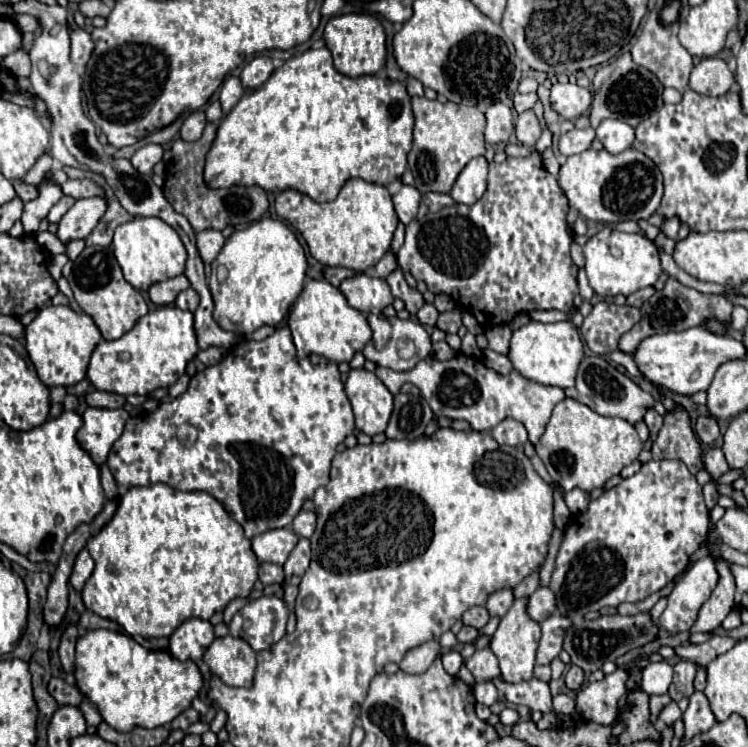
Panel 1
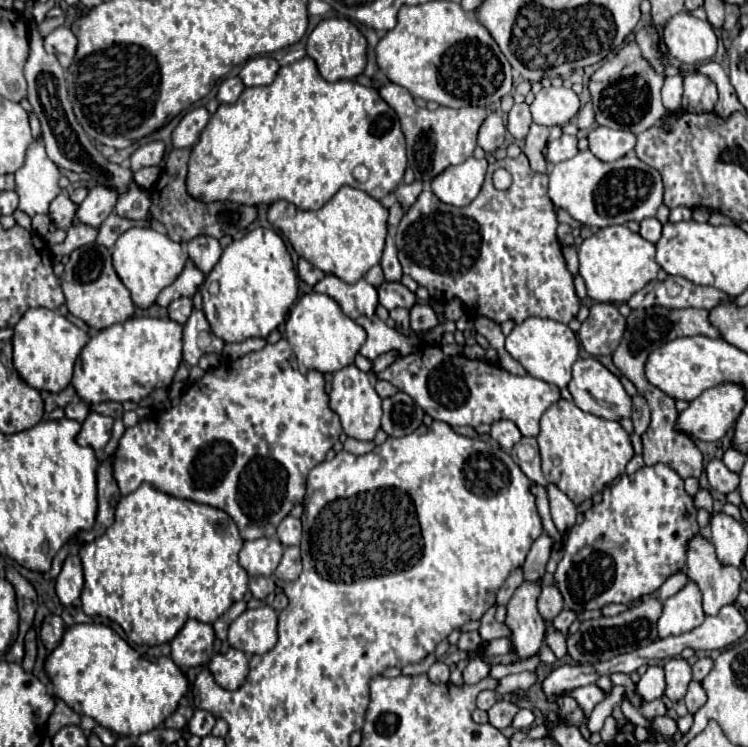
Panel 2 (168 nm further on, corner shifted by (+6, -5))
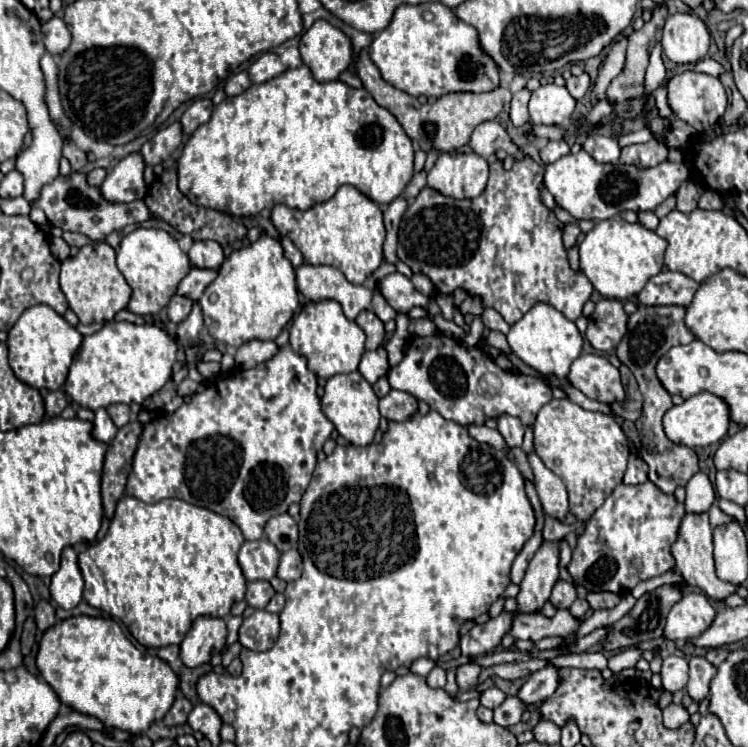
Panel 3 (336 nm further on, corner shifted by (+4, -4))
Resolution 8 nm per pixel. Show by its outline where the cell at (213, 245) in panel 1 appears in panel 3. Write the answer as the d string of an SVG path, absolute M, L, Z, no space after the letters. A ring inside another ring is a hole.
M199 240L199 242L193 242L193 246L189 250L189 260L197 268L217 270L219 264L223 264L225 254L223 254L223 248L221 248L219 242L215 242L215 240Z

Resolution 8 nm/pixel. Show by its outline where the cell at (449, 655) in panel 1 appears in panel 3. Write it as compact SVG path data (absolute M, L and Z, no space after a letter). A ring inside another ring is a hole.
M435 666L435 668L427 674L427 684L429 684L431 688L443 688L443 686L445 686L445 670L439 668L439 666Z

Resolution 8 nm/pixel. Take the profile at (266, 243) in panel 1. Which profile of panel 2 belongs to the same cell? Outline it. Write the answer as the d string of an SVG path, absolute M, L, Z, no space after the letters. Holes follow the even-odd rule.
M253 229L243 239L233 241L221 255L219 263L213 267L213 271L207 275L203 287L203 313L217 337L221 337L225 343L239 343L249 337L267 337L271 331L275 331L287 317L289 307L297 299L297 273L293 269L291 255L283 243L283 239L273 229Z

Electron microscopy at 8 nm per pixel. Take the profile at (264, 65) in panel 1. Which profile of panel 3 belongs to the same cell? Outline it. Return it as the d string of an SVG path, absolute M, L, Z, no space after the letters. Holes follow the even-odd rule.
M265 52L261 54L251 66L249 66L249 78L253 84L263 84L275 76L279 76L281 72L285 72L285 66L281 64L279 56L273 52Z

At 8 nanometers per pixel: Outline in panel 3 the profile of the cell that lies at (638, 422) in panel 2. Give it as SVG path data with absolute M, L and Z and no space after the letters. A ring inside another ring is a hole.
M621 366L621 382L625 386L625 400L621 404L613 404L613 412L625 420L637 422L643 412L643 396L637 388L635 378L631 376L631 370L627 366Z

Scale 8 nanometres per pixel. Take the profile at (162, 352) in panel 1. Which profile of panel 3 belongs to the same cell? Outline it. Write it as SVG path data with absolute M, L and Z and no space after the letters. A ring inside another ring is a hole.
M111 320L99 332L83 338L83 344L69 368L65 392L73 402L89 410L117 402L141 404L145 398L161 390L171 378L177 350L177 342L161 326Z

